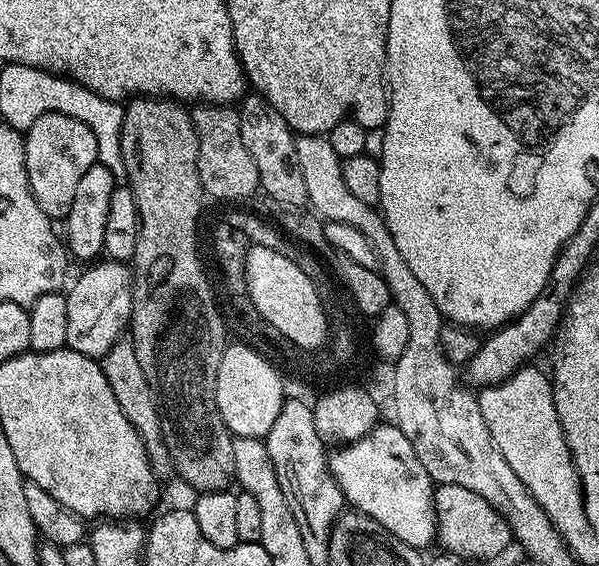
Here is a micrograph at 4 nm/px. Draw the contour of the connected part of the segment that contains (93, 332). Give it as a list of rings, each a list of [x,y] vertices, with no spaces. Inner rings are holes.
[[[111,258],[85,268],[88,269],[76,281],[71,281],[72,289],[70,284],[66,292],[66,345],[83,356],[102,358],[129,327],[133,274],[127,263]]]

